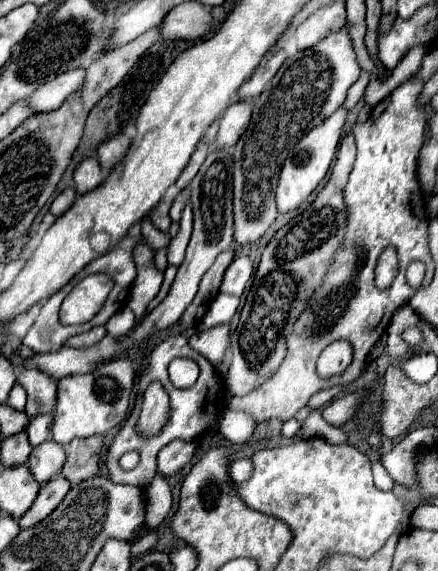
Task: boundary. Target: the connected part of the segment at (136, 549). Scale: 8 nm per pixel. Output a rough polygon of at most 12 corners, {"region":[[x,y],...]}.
{"region":[[149,531],[131,545],[131,554],[144,554],[157,543],[155,531]]}

